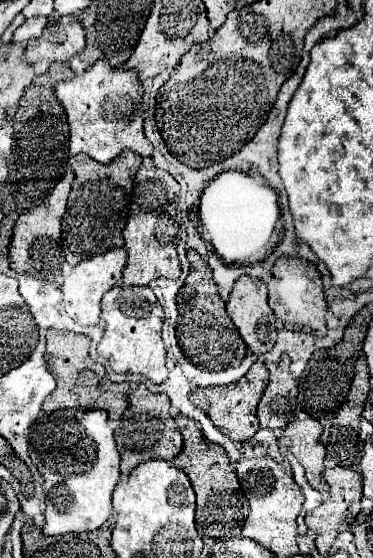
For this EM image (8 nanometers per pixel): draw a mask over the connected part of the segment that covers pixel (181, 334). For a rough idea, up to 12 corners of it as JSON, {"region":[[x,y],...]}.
{"region":[[193,250],[165,280],[169,378],[159,388],[227,386],[247,346],[225,292],[247,266]]}

